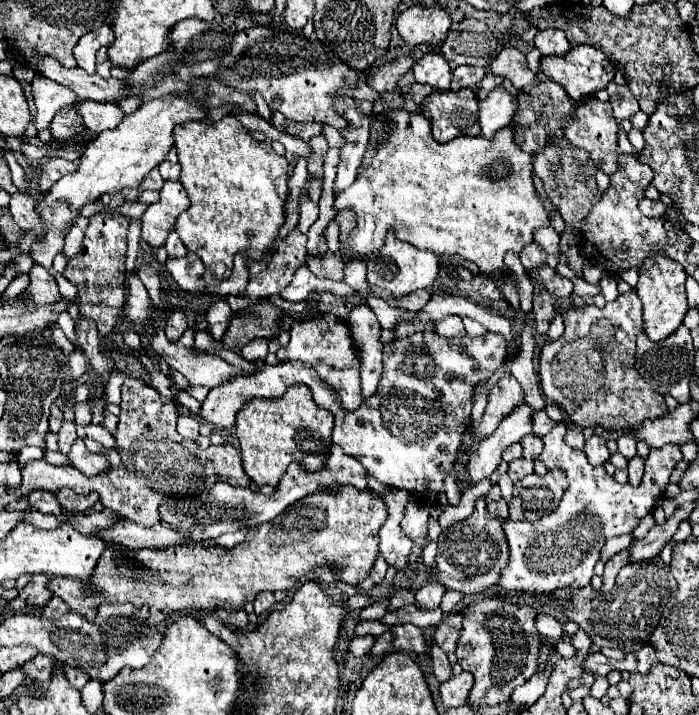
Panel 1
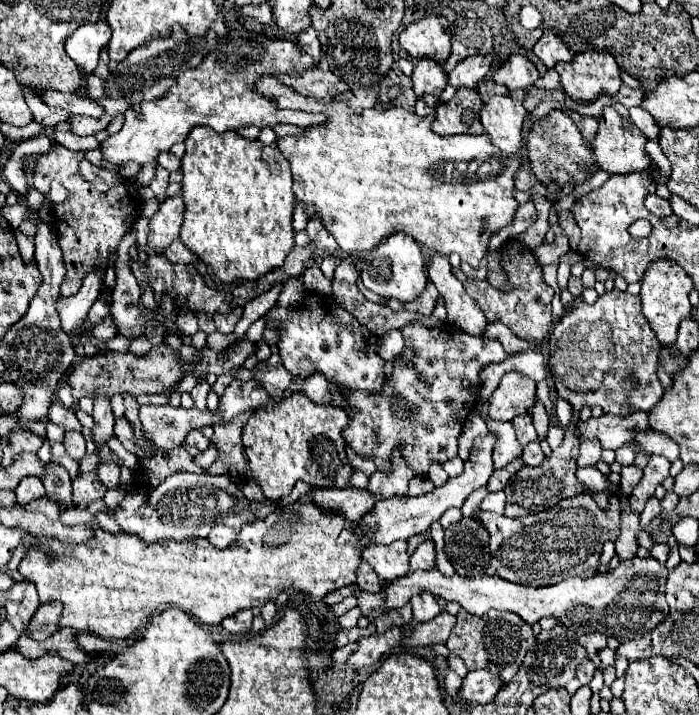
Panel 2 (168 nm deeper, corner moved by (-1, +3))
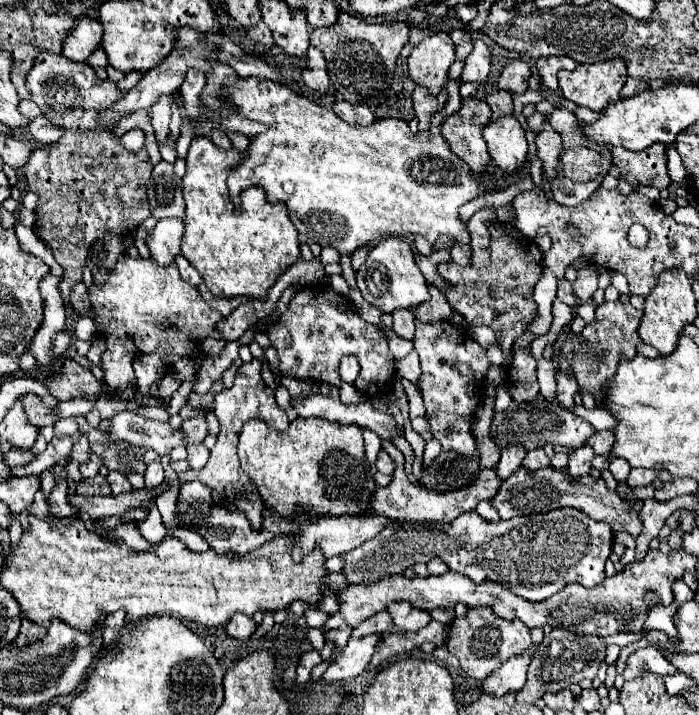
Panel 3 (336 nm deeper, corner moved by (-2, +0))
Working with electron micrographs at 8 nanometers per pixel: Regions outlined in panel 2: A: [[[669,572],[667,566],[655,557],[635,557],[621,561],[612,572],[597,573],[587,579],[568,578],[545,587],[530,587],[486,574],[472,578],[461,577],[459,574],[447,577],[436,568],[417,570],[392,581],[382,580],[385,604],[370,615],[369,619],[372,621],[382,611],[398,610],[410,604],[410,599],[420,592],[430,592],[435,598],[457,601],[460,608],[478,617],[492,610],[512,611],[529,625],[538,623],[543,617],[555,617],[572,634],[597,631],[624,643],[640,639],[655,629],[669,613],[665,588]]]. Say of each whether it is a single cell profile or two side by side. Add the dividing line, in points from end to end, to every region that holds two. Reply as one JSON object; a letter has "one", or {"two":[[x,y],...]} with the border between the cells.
{"A":"one"}

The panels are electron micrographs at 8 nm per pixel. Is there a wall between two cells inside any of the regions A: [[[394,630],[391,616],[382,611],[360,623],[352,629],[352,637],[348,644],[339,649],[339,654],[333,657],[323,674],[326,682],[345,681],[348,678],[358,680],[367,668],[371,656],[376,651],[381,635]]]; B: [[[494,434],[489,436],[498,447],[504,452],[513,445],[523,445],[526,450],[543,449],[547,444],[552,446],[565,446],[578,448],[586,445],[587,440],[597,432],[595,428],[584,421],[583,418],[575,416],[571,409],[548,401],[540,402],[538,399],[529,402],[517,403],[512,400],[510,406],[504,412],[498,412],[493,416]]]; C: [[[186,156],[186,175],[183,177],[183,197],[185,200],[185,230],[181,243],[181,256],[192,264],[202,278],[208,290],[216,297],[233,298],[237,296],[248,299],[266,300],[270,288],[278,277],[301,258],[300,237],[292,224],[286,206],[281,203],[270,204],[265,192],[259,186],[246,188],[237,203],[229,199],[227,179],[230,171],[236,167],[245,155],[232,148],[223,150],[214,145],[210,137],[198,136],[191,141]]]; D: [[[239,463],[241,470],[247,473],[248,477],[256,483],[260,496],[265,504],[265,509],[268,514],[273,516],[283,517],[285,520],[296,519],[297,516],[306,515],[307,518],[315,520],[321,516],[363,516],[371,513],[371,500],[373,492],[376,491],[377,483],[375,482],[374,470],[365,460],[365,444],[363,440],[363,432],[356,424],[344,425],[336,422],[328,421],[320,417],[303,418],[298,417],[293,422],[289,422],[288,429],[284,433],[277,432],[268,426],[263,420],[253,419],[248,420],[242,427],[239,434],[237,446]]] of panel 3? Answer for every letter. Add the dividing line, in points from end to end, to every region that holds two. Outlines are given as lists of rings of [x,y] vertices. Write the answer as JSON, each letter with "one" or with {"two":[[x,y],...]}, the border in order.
{"A":{"two":[[380,635],[374,633],[363,637],[352,637]]},"B":"one","C":"one","D":"one"}

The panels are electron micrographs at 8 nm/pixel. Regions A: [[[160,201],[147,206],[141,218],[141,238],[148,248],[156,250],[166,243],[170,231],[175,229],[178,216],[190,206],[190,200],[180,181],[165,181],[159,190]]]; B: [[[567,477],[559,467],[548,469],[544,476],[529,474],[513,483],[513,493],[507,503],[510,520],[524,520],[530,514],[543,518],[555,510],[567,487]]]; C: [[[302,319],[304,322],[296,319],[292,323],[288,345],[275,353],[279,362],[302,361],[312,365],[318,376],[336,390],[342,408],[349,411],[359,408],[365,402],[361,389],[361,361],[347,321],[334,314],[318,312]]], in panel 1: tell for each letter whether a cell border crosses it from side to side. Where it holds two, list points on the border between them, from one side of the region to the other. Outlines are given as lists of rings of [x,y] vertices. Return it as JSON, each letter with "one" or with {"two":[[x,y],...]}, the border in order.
{"A":"one","B":"one","C":"one"}

